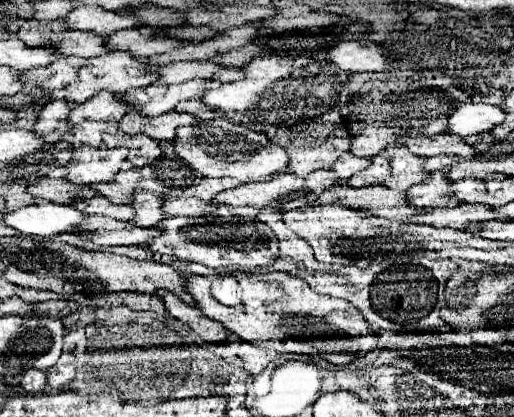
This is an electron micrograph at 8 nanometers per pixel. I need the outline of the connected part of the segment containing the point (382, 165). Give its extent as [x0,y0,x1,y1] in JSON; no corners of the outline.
[346,156,390,186]

